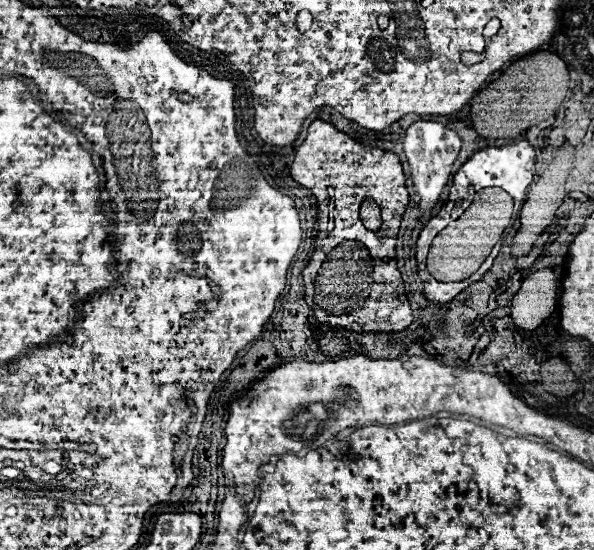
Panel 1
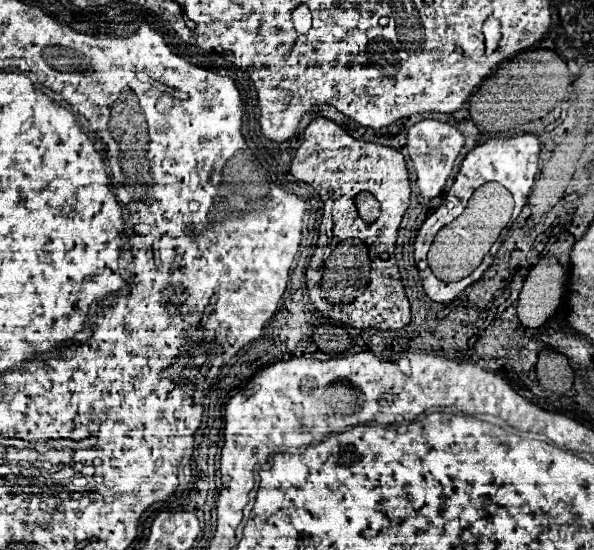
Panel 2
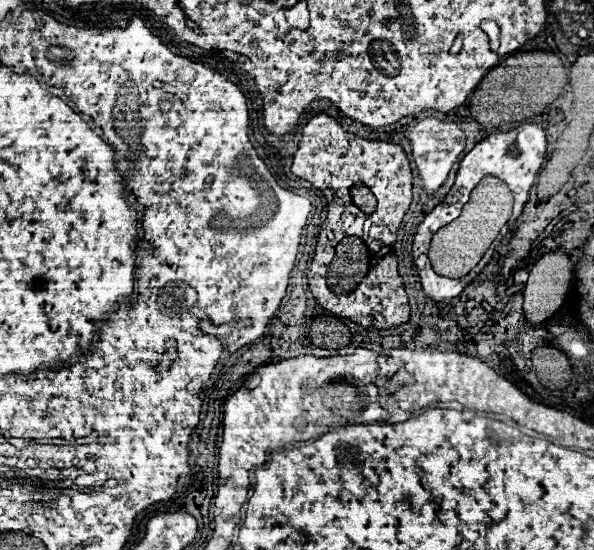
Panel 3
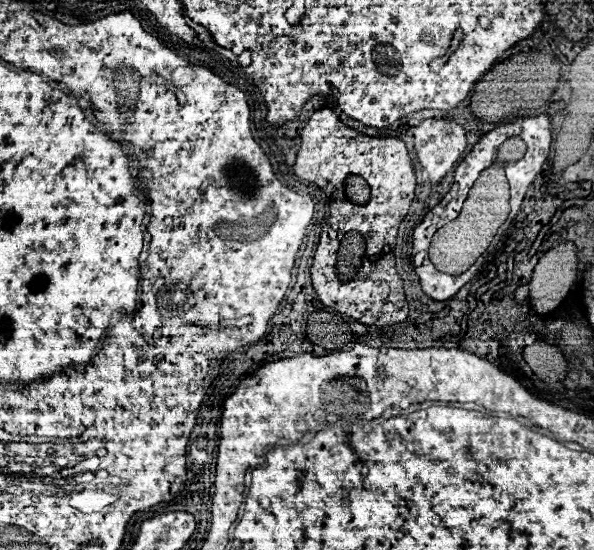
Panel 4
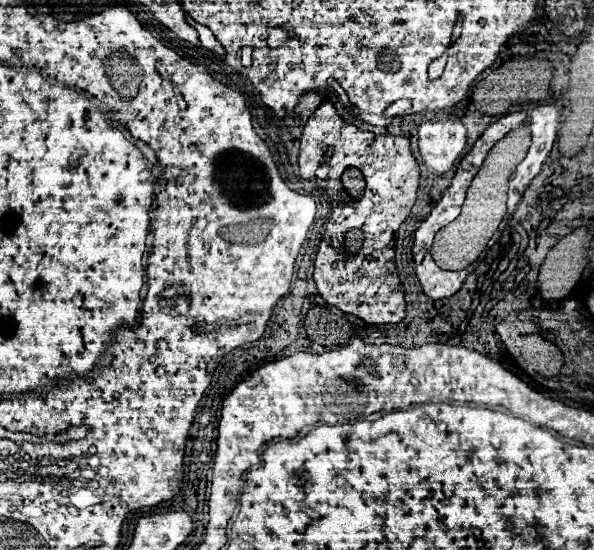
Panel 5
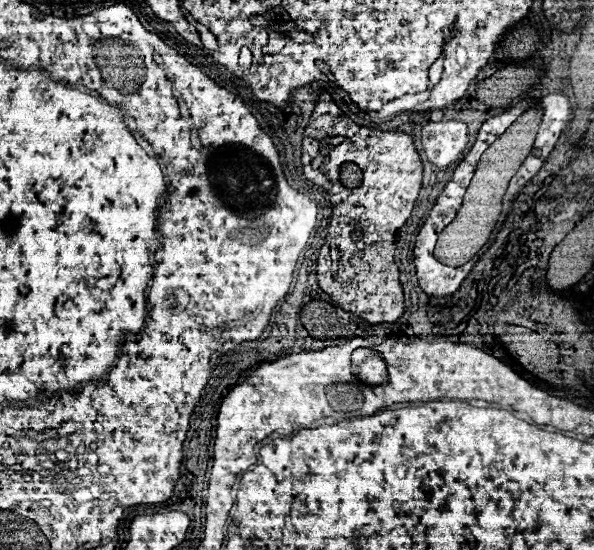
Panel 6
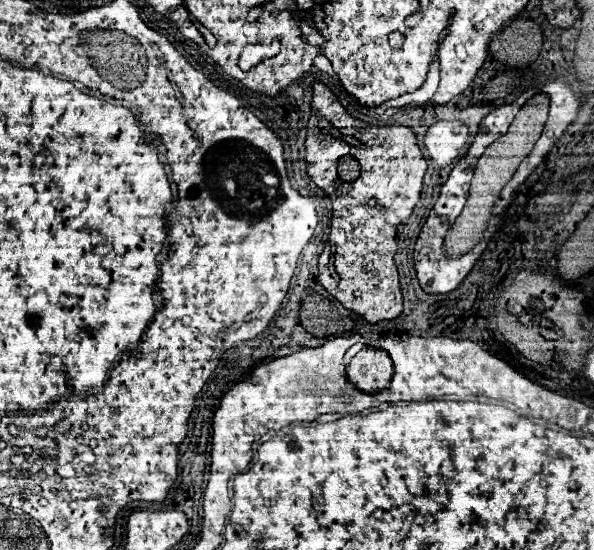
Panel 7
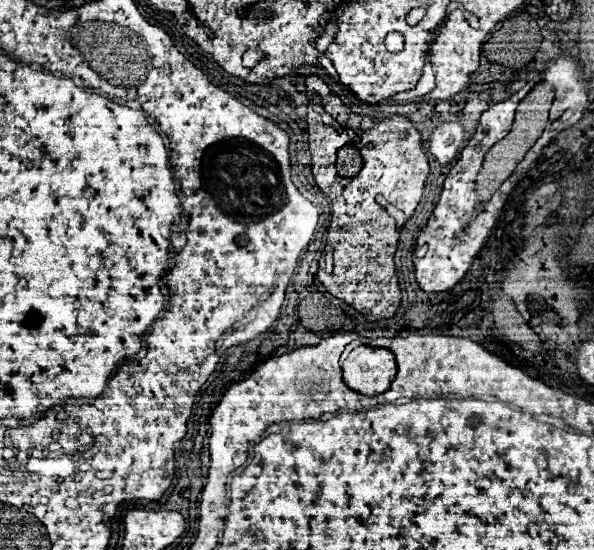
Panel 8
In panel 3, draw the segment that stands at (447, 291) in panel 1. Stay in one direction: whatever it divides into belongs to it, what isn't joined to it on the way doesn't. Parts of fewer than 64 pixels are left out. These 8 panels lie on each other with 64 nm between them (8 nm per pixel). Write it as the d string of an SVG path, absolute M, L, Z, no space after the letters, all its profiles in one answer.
M426 266L424 272L420 272L420 278L422 278L422 288L424 288L426 296L430 296L436 302L456 298L474 280L472 272L468 276L458 278L458 280L444 278L444 276L438 276L430 266Z

